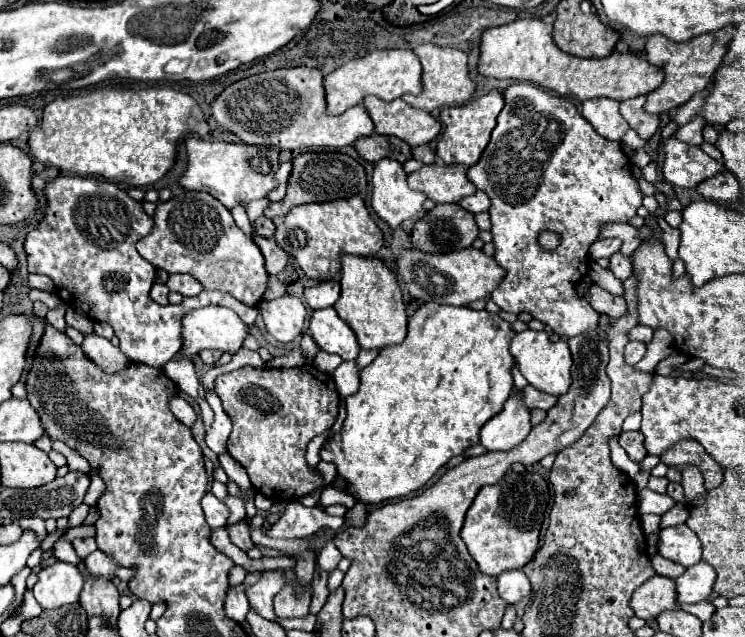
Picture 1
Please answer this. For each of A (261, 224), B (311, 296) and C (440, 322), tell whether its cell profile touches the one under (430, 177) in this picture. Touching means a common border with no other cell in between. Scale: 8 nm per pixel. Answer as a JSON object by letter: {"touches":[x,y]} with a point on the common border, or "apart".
{"A":"apart","B":"apart","C":"apart"}

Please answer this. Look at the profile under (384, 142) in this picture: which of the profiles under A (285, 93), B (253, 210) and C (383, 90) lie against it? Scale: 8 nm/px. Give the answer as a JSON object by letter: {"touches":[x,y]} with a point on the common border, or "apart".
{"A":{"touches":[361,137]},"B":"apart","C":"apart"}

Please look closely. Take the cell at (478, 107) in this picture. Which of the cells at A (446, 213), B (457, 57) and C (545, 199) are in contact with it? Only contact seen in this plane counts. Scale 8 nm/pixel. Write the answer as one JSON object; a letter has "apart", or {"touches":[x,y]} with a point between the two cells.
{"A":"apart","B":{"touches":[458,104]},"C":{"touches":[491,132]}}

